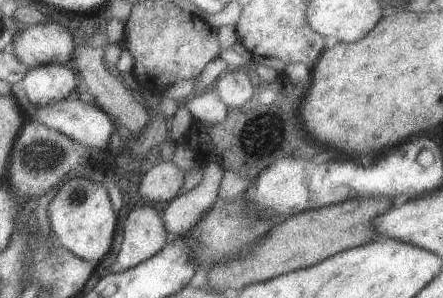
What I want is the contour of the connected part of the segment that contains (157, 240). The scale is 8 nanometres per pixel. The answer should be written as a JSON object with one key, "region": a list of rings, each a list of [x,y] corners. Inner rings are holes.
{"region":[[[136,207],[127,217],[125,236],[114,272],[125,272],[158,255],[173,238],[156,208]]]}

